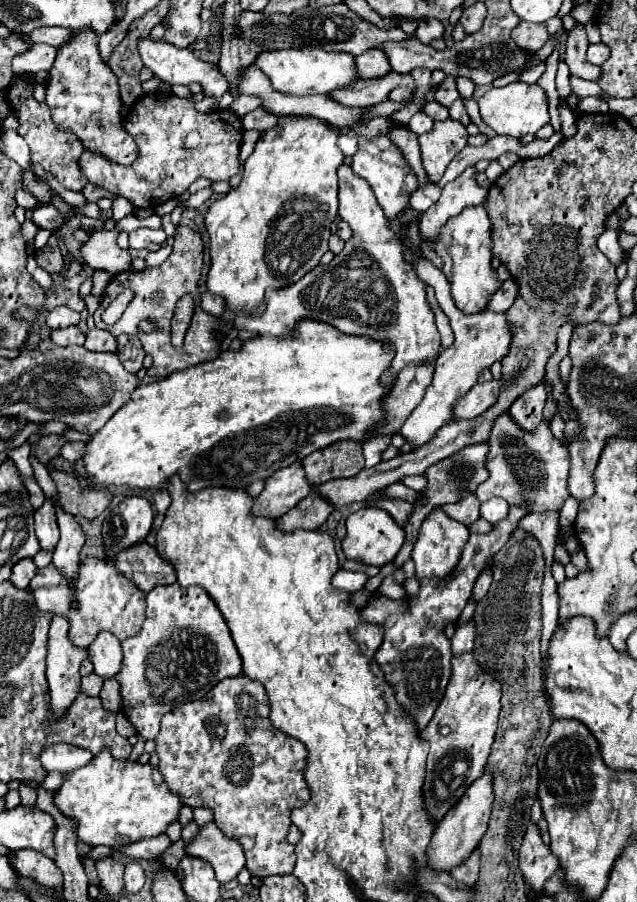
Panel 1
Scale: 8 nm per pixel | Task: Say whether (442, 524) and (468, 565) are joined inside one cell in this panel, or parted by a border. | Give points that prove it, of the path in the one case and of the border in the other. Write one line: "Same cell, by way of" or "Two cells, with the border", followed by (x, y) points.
Two cells, with the border (420, 579), (448, 577), (449, 574), (452, 574), (461, 559), (463, 548), (468, 542), (470, 533)

